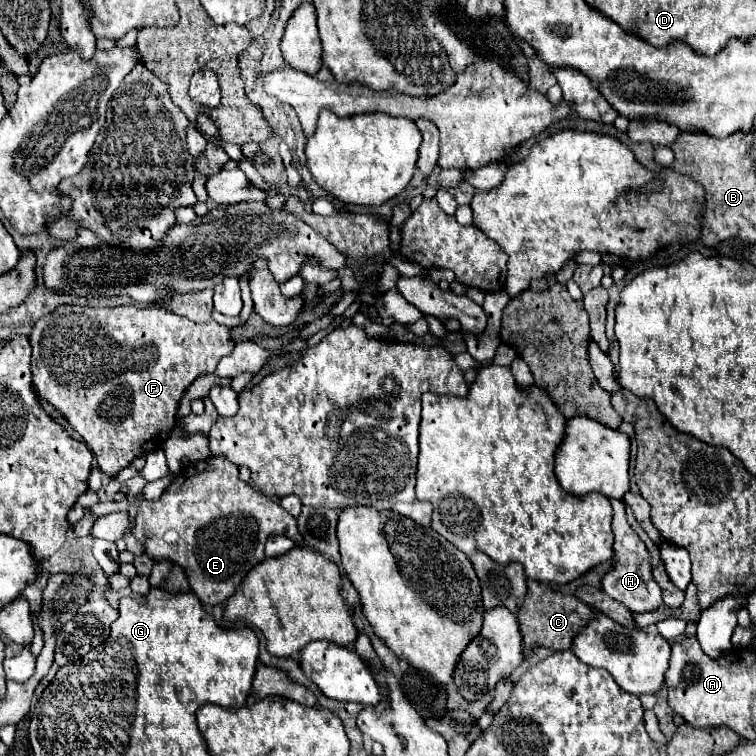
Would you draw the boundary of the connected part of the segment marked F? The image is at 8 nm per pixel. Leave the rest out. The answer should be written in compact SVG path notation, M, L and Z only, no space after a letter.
M60 305L36 321L30 343L34 389L70 421L108 477L114 477L136 457L164 445L176 423L176 407L182 393L198 375L214 373L218 359L232 353L236 347L232 341L232 327L218 325L214 319L194 323L164 309L136 309L134 305Z

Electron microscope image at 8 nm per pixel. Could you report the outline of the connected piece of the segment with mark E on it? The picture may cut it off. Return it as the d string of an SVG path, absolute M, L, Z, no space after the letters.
M212 455L204 461L194 461L180 471L180 475L170 483L158 501L140 501L140 511L136 515L134 533L142 541L144 551L154 559L170 559L178 563L188 577L190 589L198 595L204 607L224 603L236 587L244 581L244 575L256 563L264 561L264 543L270 535L290 537L296 545L304 545L304 537L296 527L296 519L280 507L276 499L268 499L258 493L252 485L240 481L238 467L224 459L224 455Z

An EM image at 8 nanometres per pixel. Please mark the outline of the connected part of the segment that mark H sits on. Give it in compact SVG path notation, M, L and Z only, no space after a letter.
M610 499L610 501L612 501L612 509L614 509L614 521L612 521L612 529L614 529L614 565L602 577L602 591L608 597L612 597L612 599L620 601L622 605L626 605L634 613L644 613L644 611L658 609L662 605L662 593L660 593L658 583L652 577L650 551L644 545L644 541L636 535L636 531L630 527L630 523L626 521L624 501L618 501L618 499Z

